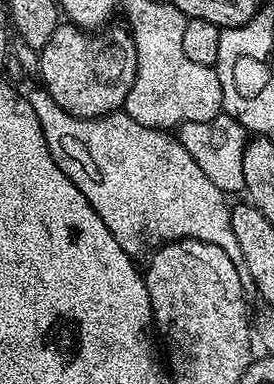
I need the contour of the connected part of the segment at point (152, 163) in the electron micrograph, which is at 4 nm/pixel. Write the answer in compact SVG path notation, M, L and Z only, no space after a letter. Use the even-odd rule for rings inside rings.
M42 87L28 92L26 99L37 114L37 123L41 123L45 143L57 167L73 179L81 195L89 199L93 211L101 215L101 223L113 231L113 239L121 243L130 257L139 259L143 252L146 254L150 241L166 243L188 237L213 243L213 247L221 247L233 259L244 293L256 292L237 235L233 235L228 194L220 191L217 183L211 182L205 171L197 167L193 155L181 147L174 132L145 127L145 123L137 123L126 111L94 119L74 117L57 107Z

